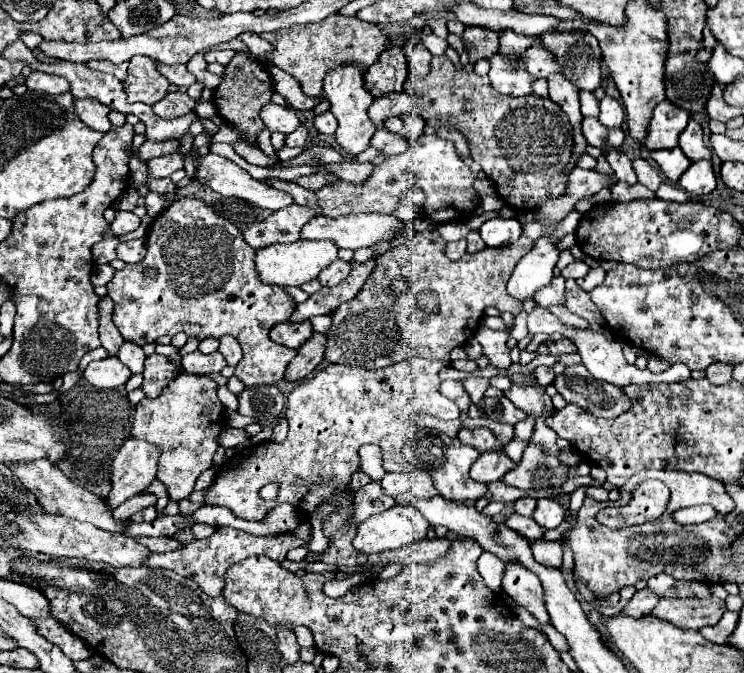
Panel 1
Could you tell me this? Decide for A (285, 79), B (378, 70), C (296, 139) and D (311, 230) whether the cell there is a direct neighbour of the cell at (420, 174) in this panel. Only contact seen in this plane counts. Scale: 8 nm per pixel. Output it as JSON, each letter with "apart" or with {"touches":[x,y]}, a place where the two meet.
{"A":"apart","B":"apart","C":"apart","D":{"touches":[355,214]}}

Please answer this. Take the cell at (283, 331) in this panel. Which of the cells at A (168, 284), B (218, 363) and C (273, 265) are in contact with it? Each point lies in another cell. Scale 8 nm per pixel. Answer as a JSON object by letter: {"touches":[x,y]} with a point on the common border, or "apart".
{"A":{"touches":[276,341]},"B":"apart","C":"apart"}

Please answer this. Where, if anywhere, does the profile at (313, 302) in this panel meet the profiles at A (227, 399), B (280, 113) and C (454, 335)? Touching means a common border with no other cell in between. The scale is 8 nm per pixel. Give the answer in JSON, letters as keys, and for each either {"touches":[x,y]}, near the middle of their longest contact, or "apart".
{"A":"apart","B":"apart","C":{"touches":[359,290]}}

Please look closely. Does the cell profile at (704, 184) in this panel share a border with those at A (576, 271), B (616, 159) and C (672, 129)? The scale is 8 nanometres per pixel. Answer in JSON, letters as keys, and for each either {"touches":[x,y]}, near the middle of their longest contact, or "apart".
{"A":"apart","B":"apart","C":"apart"}

